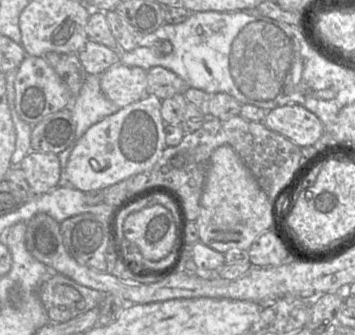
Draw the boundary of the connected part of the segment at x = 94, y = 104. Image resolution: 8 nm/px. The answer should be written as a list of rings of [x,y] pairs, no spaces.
[[[88,74],[79,94],[70,105],[75,122],[75,136],[72,143],[58,154],[60,161],[59,187],[67,185],[66,166],[69,156],[79,139],[92,125],[114,114],[119,107],[104,96],[100,88],[100,75]]]

